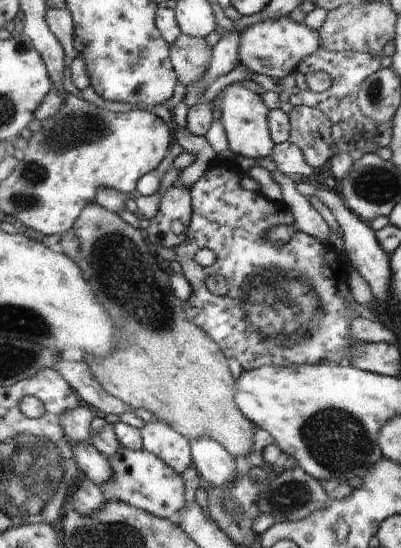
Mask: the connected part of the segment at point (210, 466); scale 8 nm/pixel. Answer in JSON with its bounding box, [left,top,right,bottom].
[191,437,237,487]

